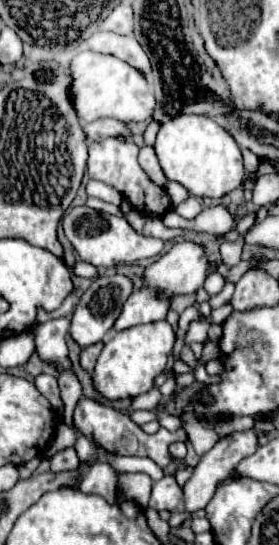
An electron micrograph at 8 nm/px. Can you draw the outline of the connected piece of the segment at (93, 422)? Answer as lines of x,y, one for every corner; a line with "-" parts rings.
81,397
81,401
77,403
75,407
75,425
81,433
85,435
91,435
93,441
101,443
107,451
111,453
117,453
117,455
137,455
137,457
149,457
153,459
159,467
165,467
171,459
169,455
169,445
173,441
187,441
187,433
183,427
179,427
175,433
167,431
167,429
159,429
157,435
147,435
135,421
131,421
131,417
121,411
121,409
115,409
111,405
103,405
95,399
87,399
87,397

